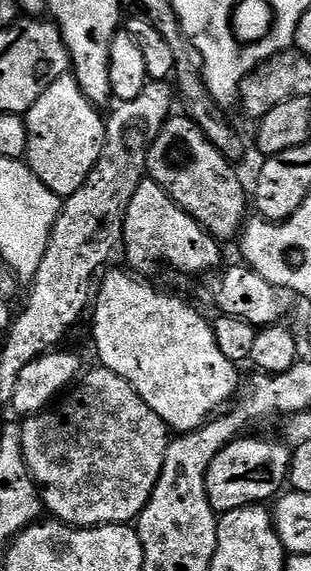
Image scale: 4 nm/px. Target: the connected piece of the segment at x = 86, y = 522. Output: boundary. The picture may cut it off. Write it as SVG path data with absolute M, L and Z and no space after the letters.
M101 366L83 371L80 379L53 406L21 421L22 456L38 483L45 511L72 528L98 528L102 524L130 524L148 506L152 490L164 470L164 458L172 439L171 429L136 394L127 380Z

